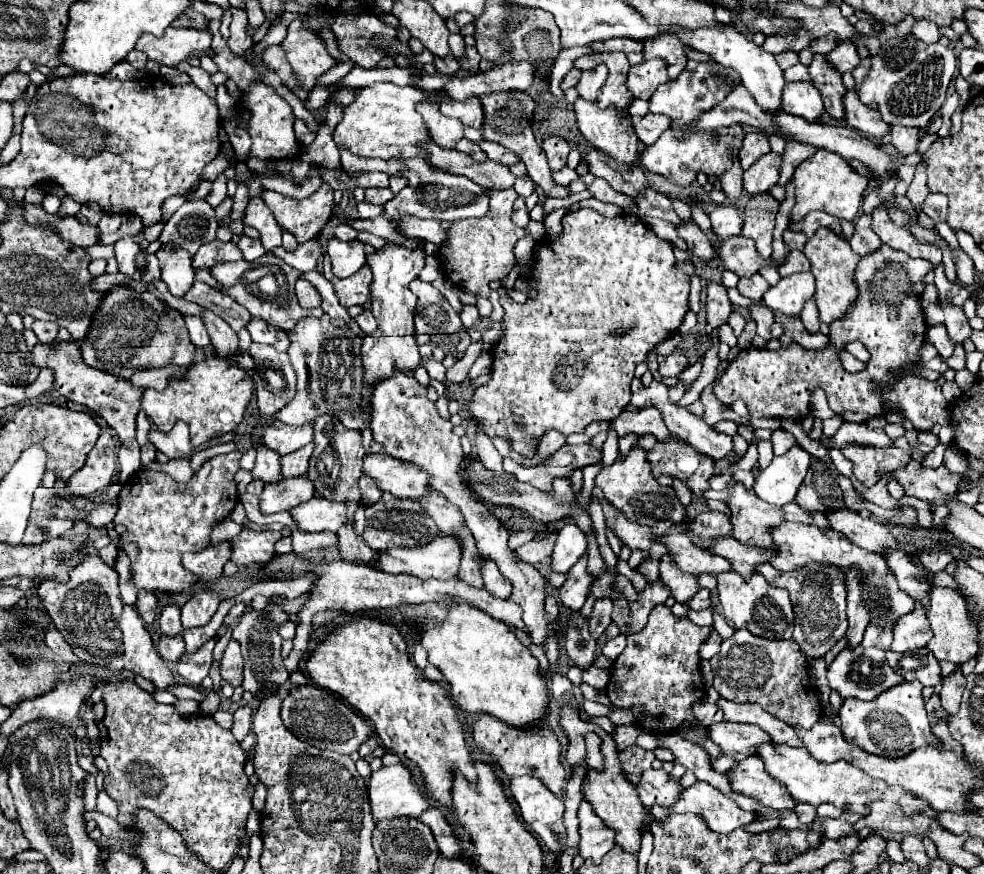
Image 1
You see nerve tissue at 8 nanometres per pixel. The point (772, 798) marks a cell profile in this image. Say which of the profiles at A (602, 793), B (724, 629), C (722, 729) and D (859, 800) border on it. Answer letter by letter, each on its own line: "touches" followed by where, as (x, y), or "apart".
A: apart
B: apart
C: touches (747, 756)
D: touches (776, 779)

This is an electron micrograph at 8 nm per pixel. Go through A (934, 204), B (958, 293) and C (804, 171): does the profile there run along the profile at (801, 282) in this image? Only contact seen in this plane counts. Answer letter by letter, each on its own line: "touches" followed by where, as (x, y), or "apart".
A: apart
B: apart
C: apart

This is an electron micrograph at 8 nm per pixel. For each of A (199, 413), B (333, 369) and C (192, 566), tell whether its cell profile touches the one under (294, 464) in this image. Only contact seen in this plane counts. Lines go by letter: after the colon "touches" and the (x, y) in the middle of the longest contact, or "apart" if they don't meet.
A: apart
B: apart
C: apart

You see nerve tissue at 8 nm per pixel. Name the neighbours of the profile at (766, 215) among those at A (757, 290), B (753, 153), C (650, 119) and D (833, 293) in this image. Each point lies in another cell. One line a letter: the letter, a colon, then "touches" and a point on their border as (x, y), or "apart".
A: apart
B: apart
C: apart
D: apart

